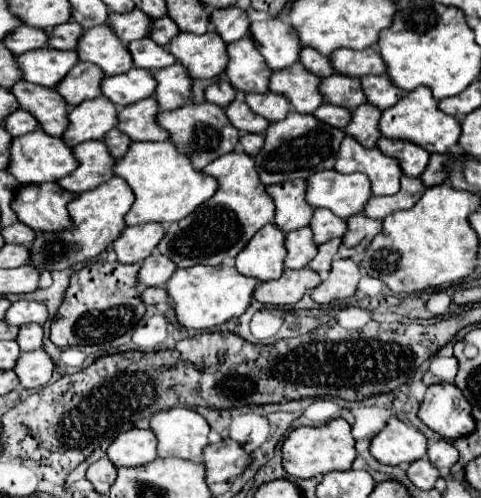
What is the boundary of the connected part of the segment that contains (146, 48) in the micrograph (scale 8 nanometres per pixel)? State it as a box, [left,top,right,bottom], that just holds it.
[129,39,175,71]

